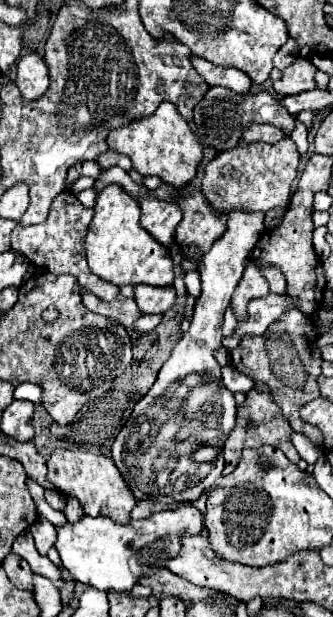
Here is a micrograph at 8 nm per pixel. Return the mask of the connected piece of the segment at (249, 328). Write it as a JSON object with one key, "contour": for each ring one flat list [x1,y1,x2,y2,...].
{"contour":[[269,294,265,298,257,298,249,302,249,320,247,322,239,322,235,332,231,336,227,336,223,340,223,346,227,350,233,350,239,340,245,334,263,334,271,322,279,320,289,308,297,308,297,300,293,300,293,296,285,294]]}

